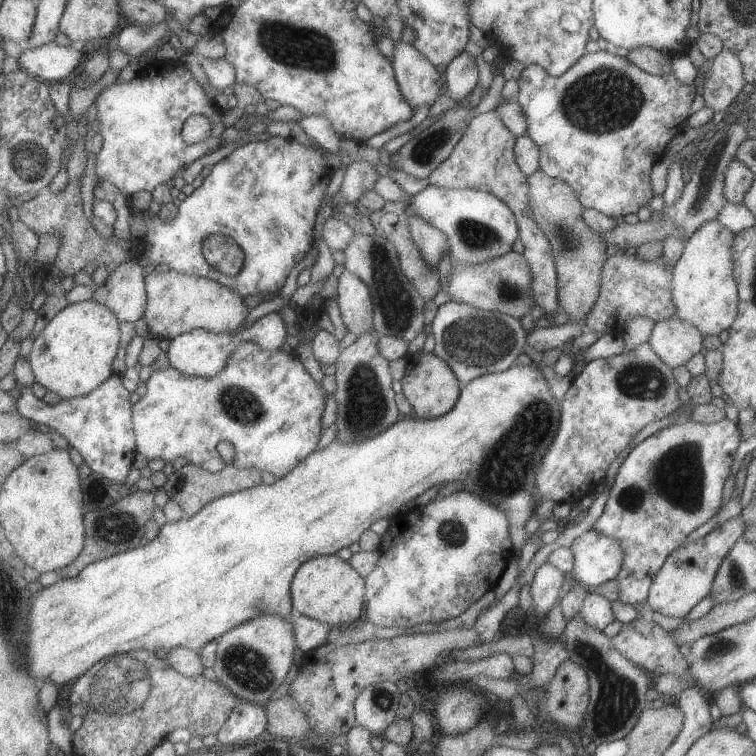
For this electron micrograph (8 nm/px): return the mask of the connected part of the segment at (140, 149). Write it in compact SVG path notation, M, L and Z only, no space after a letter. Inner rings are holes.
M163 61L150 64L130 81L115 81L96 95L98 130L102 138L101 149L96 153L96 176L99 181L110 182L125 196L140 190L152 192L158 185L165 184L184 165L190 165L196 159L220 148L222 132L226 129L222 122L222 110L208 99L203 85L198 83L186 66L179 61ZM202 115L211 122L211 133L201 141L188 144L183 137L183 126L189 116Z

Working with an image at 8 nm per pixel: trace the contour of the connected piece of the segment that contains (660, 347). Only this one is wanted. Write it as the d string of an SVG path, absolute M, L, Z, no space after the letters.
M674 316L655 323L649 343L673 369L685 365L703 346L703 334L690 321Z

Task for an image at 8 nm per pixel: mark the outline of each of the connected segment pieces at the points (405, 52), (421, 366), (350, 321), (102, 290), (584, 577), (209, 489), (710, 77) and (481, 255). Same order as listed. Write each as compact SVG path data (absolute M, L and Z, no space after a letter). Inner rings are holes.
M397 41L391 60L399 89L414 109L432 106L444 84L442 68L430 62L414 45Z
M433 352L409 357L407 361L408 364L401 384L403 385L403 393L410 401L417 416L421 419L435 419L444 416L451 408L454 408L460 396L462 384L448 363L438 358Z
M346 268L337 280L337 300L347 332L354 332L359 337L375 330L369 288Z
M135 259L111 268L107 281L93 292L92 300L106 305L121 322L135 323L147 305L145 269Z
M592 527L571 544L575 565L569 576L589 590L617 578L623 565L623 548L619 540L595 531Z
M188 463L167 476L167 482L162 490L191 517L210 501L260 484L262 484L262 472L255 468L239 469L233 464L227 464L220 472L213 473L204 467Z
M723 47L712 60L712 68L706 74L702 94L705 106L715 112L725 112L733 104L734 98L743 92L746 83L740 57Z
M428 185L422 191L412 195L406 207L407 216L418 217L438 228L449 238L449 254L451 262L467 265L479 265L490 259L505 255L512 251L514 241L519 238L519 228L514 213L498 197L474 189L447 189Z

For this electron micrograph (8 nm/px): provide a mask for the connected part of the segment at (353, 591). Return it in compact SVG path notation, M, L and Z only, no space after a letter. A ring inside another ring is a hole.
M336 554L318 556L304 562L293 576L290 587L295 614L328 623L332 627L354 624L364 610L365 578L352 568L349 561Z

